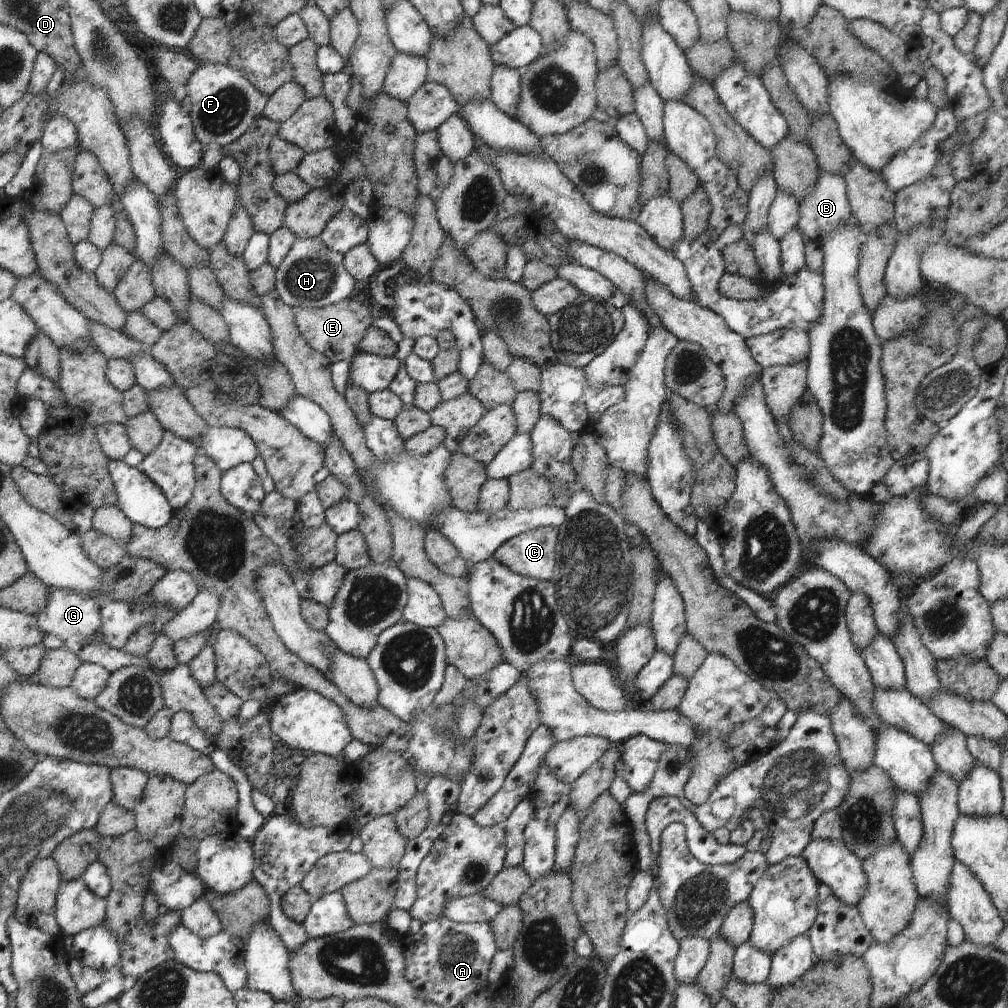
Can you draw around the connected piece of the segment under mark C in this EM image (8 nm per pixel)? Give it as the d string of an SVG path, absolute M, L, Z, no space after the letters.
M551 527L524 531L508 539L493 557L512 572L541 581L552 581L558 532Z

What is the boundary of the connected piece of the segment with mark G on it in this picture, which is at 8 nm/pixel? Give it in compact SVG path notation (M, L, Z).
M48 587L48 602L35 614L38 628L43 634L42 645L46 649L71 650L82 663L102 665L109 673L118 669L139 666L150 667L147 659L128 654L124 649L113 649L106 644L103 635L100 607L84 593L60 587Z

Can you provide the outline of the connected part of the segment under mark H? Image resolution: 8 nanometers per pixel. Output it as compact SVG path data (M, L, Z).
M320 237L297 238L280 266L275 268L276 292L282 302L295 309L317 309L348 299L356 281L344 268L343 255L330 250Z

